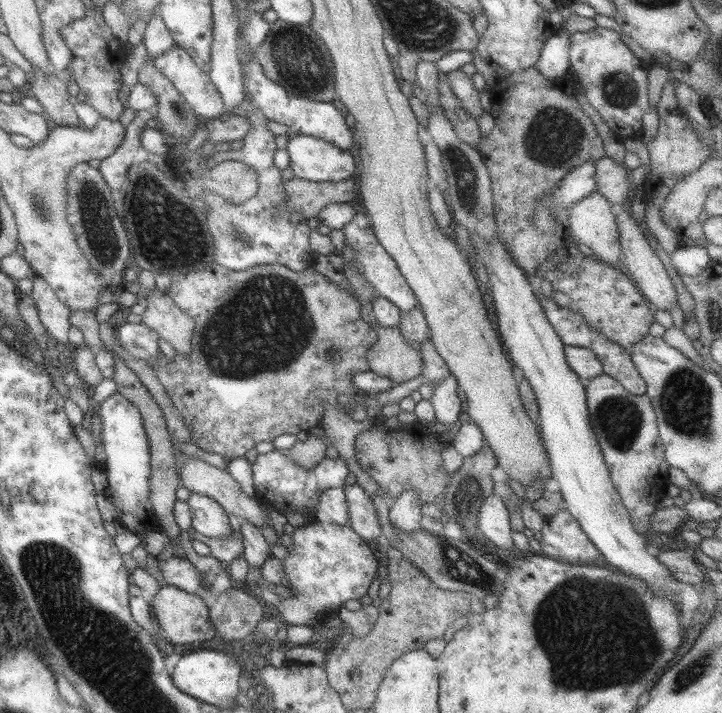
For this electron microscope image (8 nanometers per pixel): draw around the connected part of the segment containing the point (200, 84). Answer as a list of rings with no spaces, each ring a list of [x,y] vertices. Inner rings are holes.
[[[173,45],[170,50],[153,58],[152,62],[201,121],[217,118],[226,112],[223,100],[219,99],[208,76],[197,68],[185,50]]]

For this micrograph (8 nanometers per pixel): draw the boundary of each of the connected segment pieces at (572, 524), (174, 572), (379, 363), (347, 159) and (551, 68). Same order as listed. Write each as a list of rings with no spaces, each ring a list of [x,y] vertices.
[[[563,506],[557,514],[545,518],[540,535],[538,544],[541,548],[540,554],[544,556],[573,565],[607,566],[597,548],[591,544],[575,518]]]
[[[171,556],[166,562],[160,563],[158,569],[161,572],[161,582],[167,586],[175,586],[187,593],[195,593],[201,589],[201,574],[185,558]]]
[[[373,322],[373,328],[375,328],[377,340],[365,352],[369,371],[391,379],[392,384],[403,383],[422,373],[422,355],[419,349],[415,349],[411,343],[405,341],[398,327],[382,327],[379,323]]]
[[[288,135],[288,168],[293,176],[311,182],[339,182],[352,176],[355,170],[353,156],[320,138]]]
[[[562,25],[557,32],[543,44],[539,59],[534,64],[535,71],[546,80],[554,80],[570,70],[568,58],[569,34],[562,32]]]

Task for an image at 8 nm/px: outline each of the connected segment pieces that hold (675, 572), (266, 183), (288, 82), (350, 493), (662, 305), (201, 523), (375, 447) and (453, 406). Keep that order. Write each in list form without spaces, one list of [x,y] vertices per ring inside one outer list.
[[[661,550],[656,560],[668,569],[671,576],[679,582],[685,582],[694,586],[703,584],[703,569],[694,562],[693,551],[685,550]]]
[[[246,97],[243,99],[242,107],[245,109],[245,118],[251,125],[249,132],[242,138],[243,146],[239,150],[209,155],[206,158],[206,168],[213,169],[217,164],[226,161],[241,162],[257,172],[258,188],[251,198],[234,206],[224,202],[219,195],[203,191],[199,199],[207,206],[204,214],[207,220],[207,232],[211,234],[213,263],[227,270],[243,270],[257,265],[275,264],[299,272],[311,266],[317,256],[311,250],[308,241],[310,229],[307,227],[307,219],[285,206],[283,180],[280,170],[273,165],[276,145],[273,134],[267,130],[267,118]]]
[[[281,20],[271,23],[267,37],[254,51],[254,59],[261,65],[263,75],[291,96],[321,102],[332,102],[336,98],[332,86],[332,59],[308,25],[288,24]]]
[[[357,483],[343,486],[350,528],[367,544],[382,535],[372,500]]]
[[[613,205],[615,220],[617,220],[617,230],[619,230],[619,242],[621,246],[621,269],[633,281],[638,292],[643,295],[653,310],[667,310],[677,303],[676,293],[673,282],[663,263],[655,256],[653,250],[649,247],[649,242],[641,232],[641,228],[631,217],[626,205]]]
[[[190,493],[187,505],[191,512],[191,528],[205,537],[227,537],[231,532],[227,513],[213,498]]]
[[[375,416],[373,418],[369,430],[359,432],[353,440],[353,447],[355,447],[355,457],[361,468],[377,483],[379,490],[387,504],[392,504],[402,494],[403,490],[415,490],[419,494],[419,503],[424,505],[432,503],[437,495],[445,492],[445,487],[448,484],[448,477],[446,470],[443,468],[441,462],[441,450],[445,447],[451,446],[453,440],[450,434],[439,434],[433,436],[428,427],[422,422],[401,423],[396,416],[383,417]]]
[[[451,373],[433,387],[430,403],[435,411],[435,422],[455,427],[461,412],[461,400],[457,396],[457,380]]]

